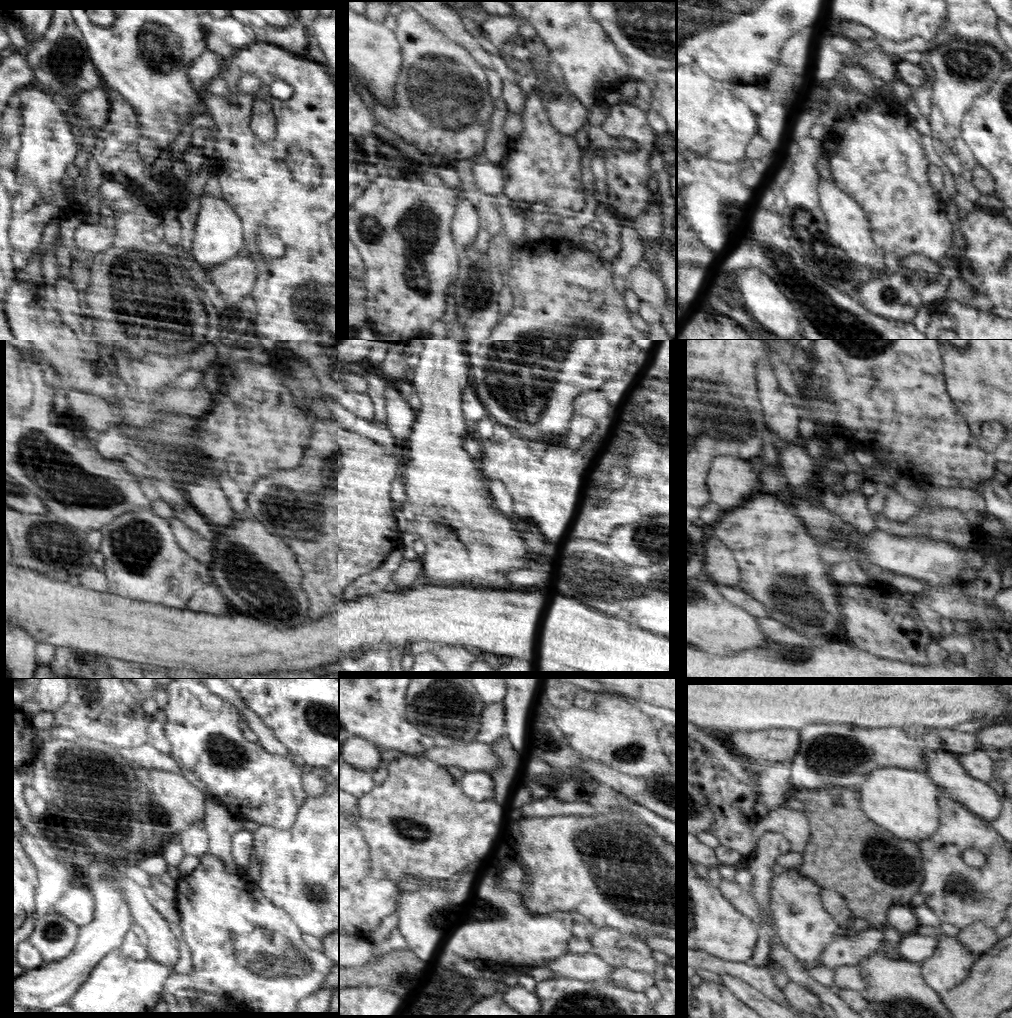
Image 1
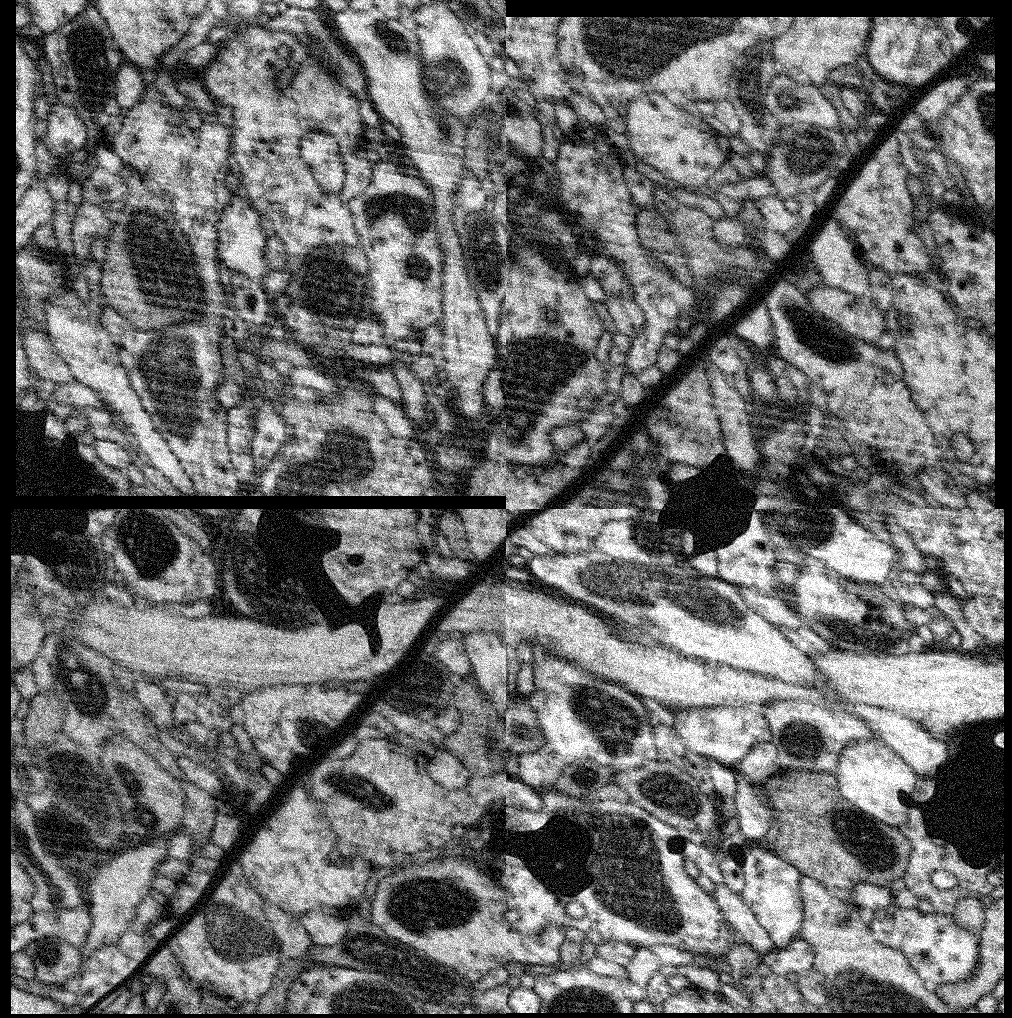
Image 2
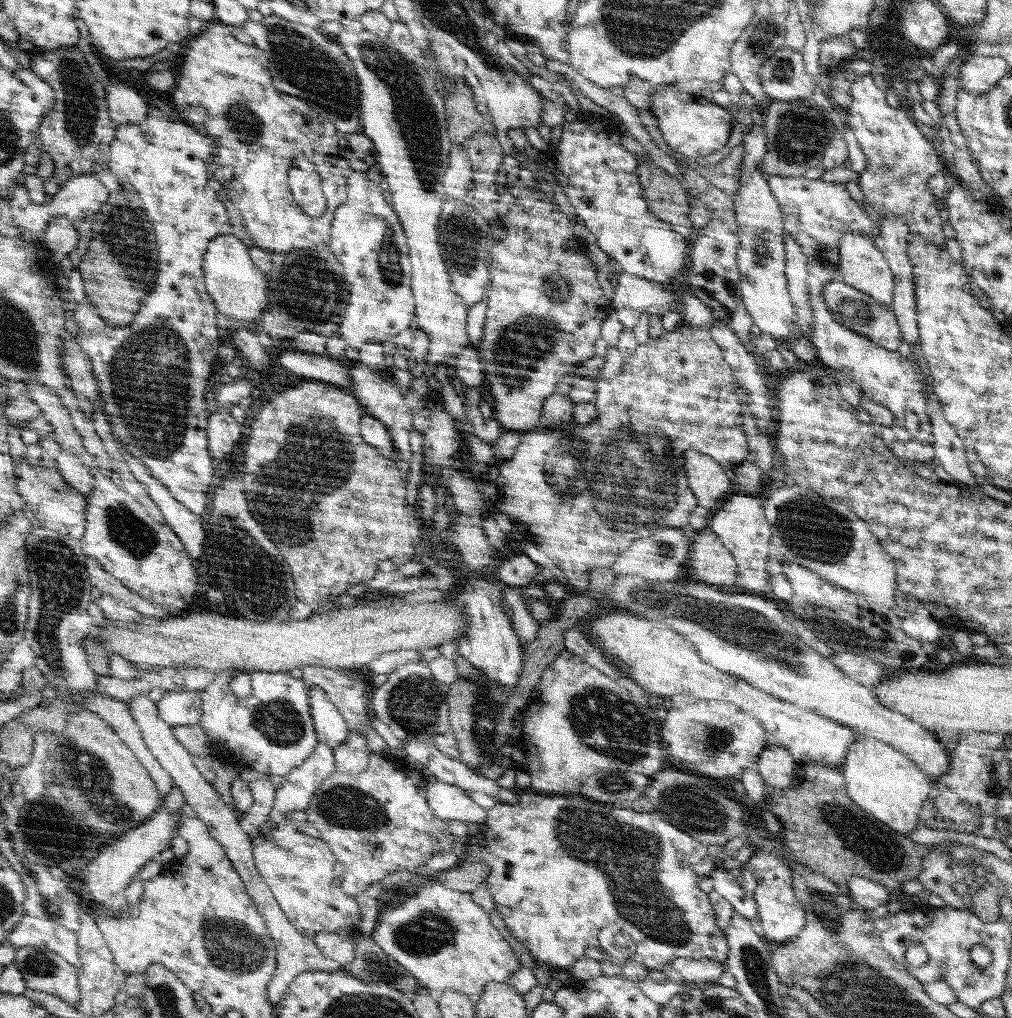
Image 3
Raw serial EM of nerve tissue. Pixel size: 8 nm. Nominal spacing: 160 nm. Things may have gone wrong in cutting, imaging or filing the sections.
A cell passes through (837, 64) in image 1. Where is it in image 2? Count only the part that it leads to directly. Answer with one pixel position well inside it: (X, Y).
(790, 104)

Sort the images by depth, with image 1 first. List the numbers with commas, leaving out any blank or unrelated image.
1, 2, 3

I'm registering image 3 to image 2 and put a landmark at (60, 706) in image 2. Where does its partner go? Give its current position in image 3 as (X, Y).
(43, 704)

